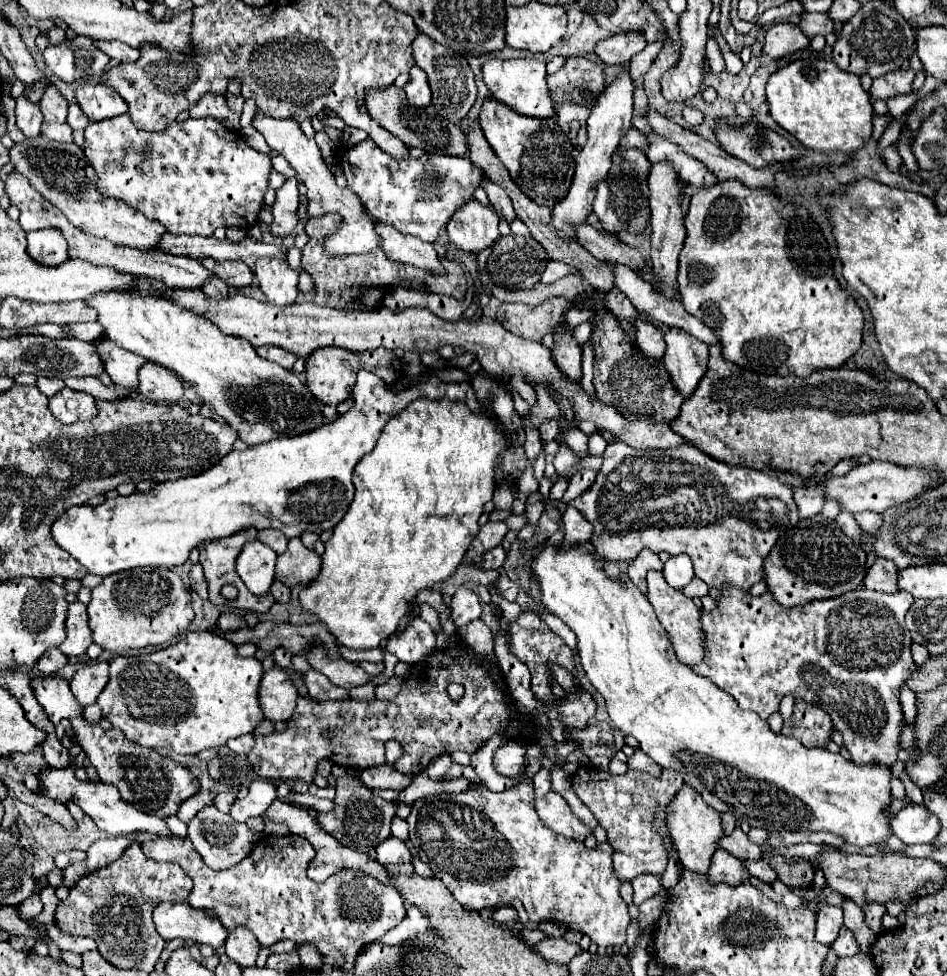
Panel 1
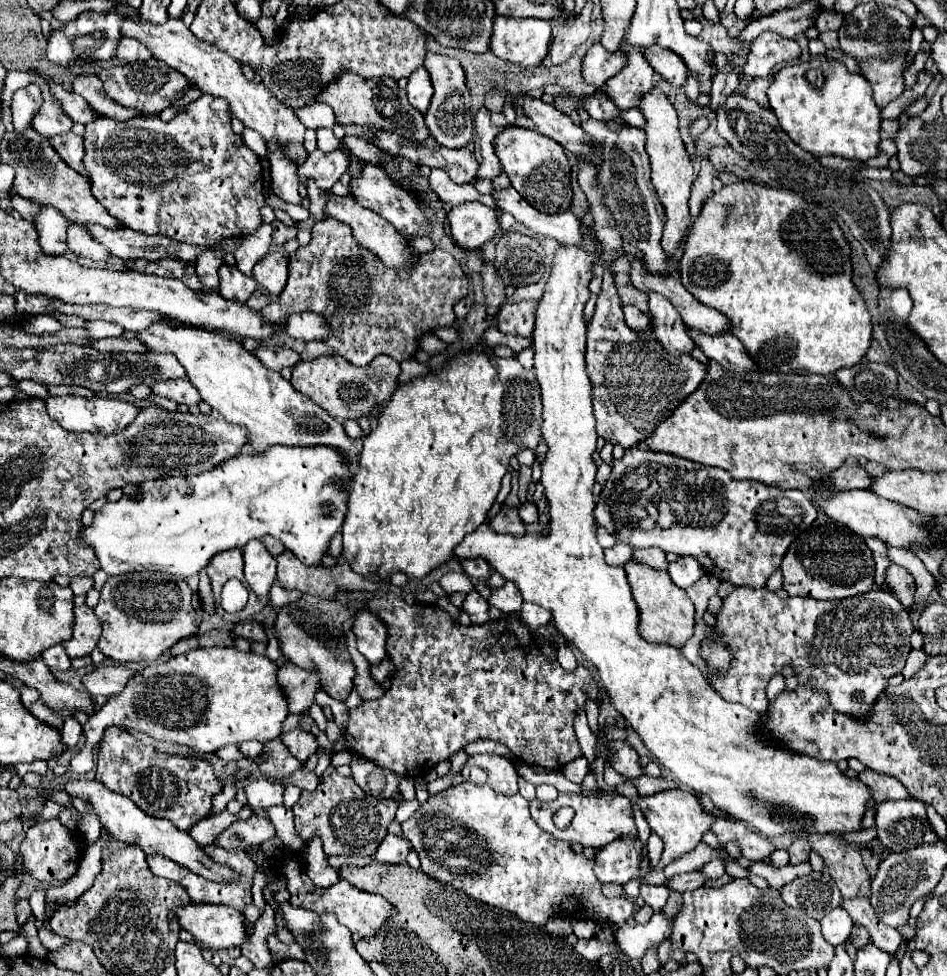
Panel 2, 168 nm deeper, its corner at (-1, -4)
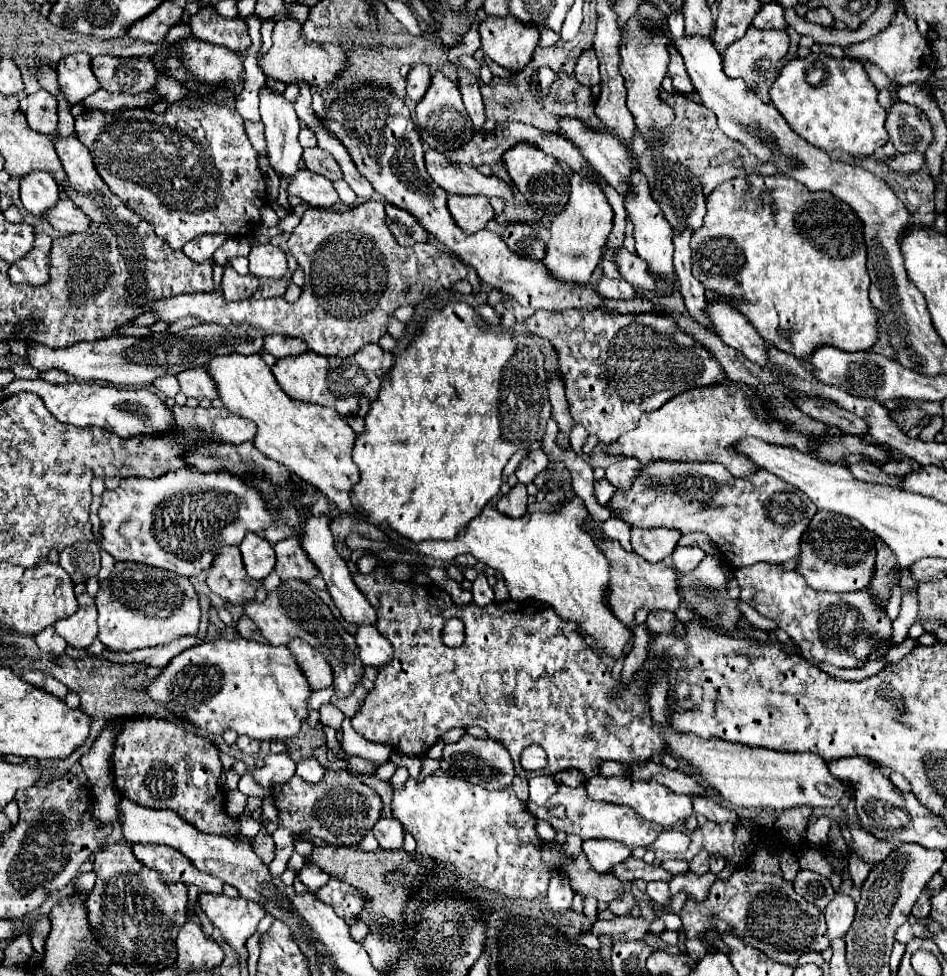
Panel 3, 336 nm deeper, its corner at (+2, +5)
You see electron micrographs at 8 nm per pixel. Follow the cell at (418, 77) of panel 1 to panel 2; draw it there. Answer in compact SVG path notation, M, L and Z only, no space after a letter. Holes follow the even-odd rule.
M418 68L414 70L414 74L408 78L408 100L416 110L422 110L422 114L428 110L430 106L430 98L432 98L432 82L430 82L430 74L426 72L426 68Z

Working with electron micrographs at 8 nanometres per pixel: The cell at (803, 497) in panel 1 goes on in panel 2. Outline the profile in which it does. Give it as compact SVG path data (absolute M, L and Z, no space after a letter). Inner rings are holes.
M840 466L836 472L832 472L832 484L836 490L870 488L872 476L862 466Z

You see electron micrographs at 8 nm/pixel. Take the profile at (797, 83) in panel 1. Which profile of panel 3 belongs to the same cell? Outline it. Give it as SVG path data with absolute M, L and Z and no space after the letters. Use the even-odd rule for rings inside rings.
M813 53L805 59L799 57L787 61L779 77L771 85L769 97L785 117L785 121L791 125L791 129L811 145L823 151L841 149L857 157L867 157L889 141L889 135L883 127L887 113L879 105L877 93L877 87L871 83L865 67L859 65L859 61L847 57L833 59ZM815 71L821 73L819 83L809 81L811 73Z

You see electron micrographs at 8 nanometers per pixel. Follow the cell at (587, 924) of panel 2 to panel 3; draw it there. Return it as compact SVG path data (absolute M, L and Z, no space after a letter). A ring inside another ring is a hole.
M553 873L551 883L549 883L549 893L547 893L547 903L551 913L559 913L563 915L565 911L571 909L573 903L573 889L569 885L569 881L565 877L561 877L559 873Z

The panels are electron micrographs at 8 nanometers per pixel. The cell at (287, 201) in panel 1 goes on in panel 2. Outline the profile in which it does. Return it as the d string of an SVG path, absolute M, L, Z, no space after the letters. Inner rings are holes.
M274 150L268 152L268 162L270 162L270 176L272 176L272 190L278 198L284 202L300 204L302 198L298 194L300 188L300 178L298 178L298 164L288 158L284 152Z

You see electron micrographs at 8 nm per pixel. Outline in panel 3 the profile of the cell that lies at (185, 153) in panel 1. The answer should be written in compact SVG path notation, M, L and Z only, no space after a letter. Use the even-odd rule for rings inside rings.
M219 87L207 95L199 95L199 93L189 93L183 101L169 105L163 113L155 113L151 109L129 109L129 111L121 111L121 113L81 113L75 117L75 133L81 139L81 143L91 151L91 157L95 161L95 169L101 175L101 179L109 185L109 189L139 217L143 217L145 221L149 221L155 227L155 235L163 237L173 249L183 249L183 245L199 235L205 233L225 233L231 237L245 237L249 235L255 225L261 221L259 217L259 209L263 207L263 203L269 201L267 191L265 191L265 179L257 167L257 151L253 149L251 141L247 139L245 127L243 127L243 119L241 115L235 111L235 99L233 93L227 87Z

